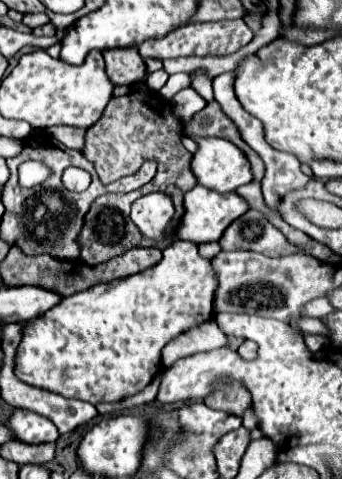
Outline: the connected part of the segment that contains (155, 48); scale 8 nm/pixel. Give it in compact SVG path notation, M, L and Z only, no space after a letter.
M234 19L234 21L210 21L210 23L188 23L184 27L178 27L176 31L168 33L160 41L146 41L138 47L138 53L142 59L170 59L170 57L188 57L188 55L230 55L236 53L240 47L252 41L252 31L244 23L244 19Z

